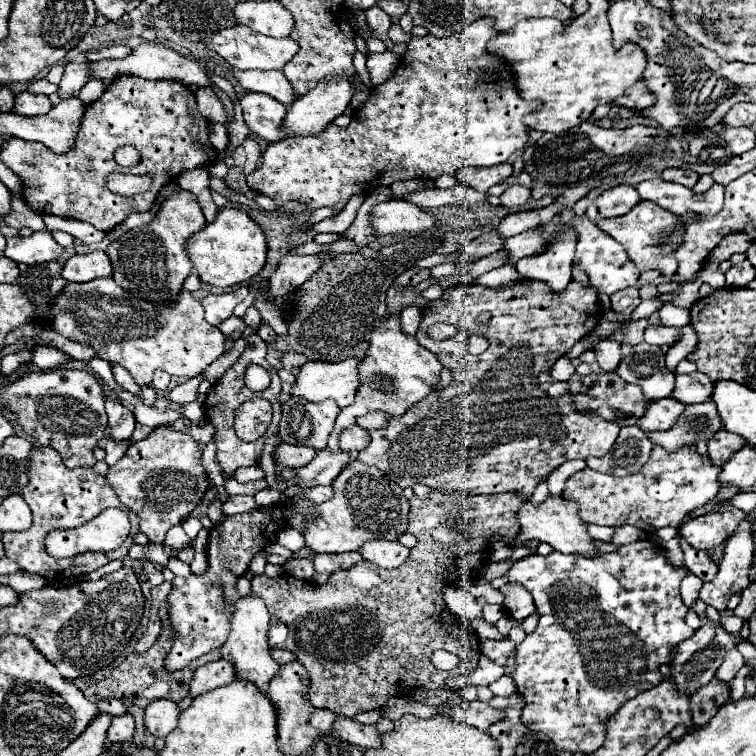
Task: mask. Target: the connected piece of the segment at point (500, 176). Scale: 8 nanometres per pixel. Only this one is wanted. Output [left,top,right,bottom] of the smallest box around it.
[456,162,512,192]

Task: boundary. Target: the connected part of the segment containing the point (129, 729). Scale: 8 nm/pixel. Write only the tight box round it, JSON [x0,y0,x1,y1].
[108,714,134,742]

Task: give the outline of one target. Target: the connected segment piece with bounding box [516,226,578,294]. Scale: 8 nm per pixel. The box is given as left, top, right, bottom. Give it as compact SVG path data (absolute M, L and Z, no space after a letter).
M572 226L564 228L550 244L550 248L536 258L522 258L516 264L516 270L526 280L542 280L554 294L562 294L570 284L572 260L576 248L576 232Z

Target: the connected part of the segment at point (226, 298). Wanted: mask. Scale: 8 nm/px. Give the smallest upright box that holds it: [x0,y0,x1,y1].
[202,288,248,326]

